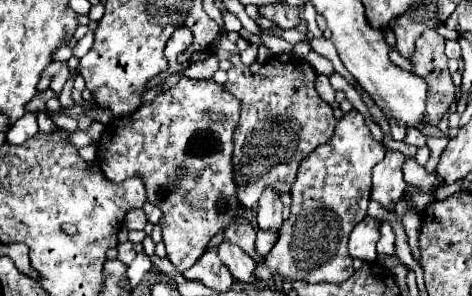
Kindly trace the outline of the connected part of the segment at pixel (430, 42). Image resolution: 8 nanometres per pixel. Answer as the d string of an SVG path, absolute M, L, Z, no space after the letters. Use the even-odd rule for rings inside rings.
M427 29L415 43L411 61L411 73L425 79L429 85L425 123L439 125L455 97L455 85L447 67L445 39L435 31Z

